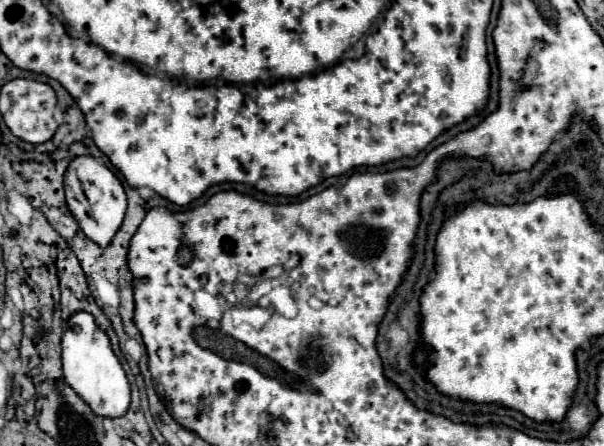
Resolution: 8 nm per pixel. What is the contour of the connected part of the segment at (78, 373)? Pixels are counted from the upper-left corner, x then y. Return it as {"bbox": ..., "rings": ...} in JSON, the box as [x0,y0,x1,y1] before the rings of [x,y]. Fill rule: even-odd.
{"bbox":[63,311,131,417],"rings":[[[81,311],[73,315],[63,333],[63,377],[67,385],[91,407],[99,417],[123,417],[131,403],[131,389],[127,375],[111,349],[109,337],[95,325],[93,315]]]}

